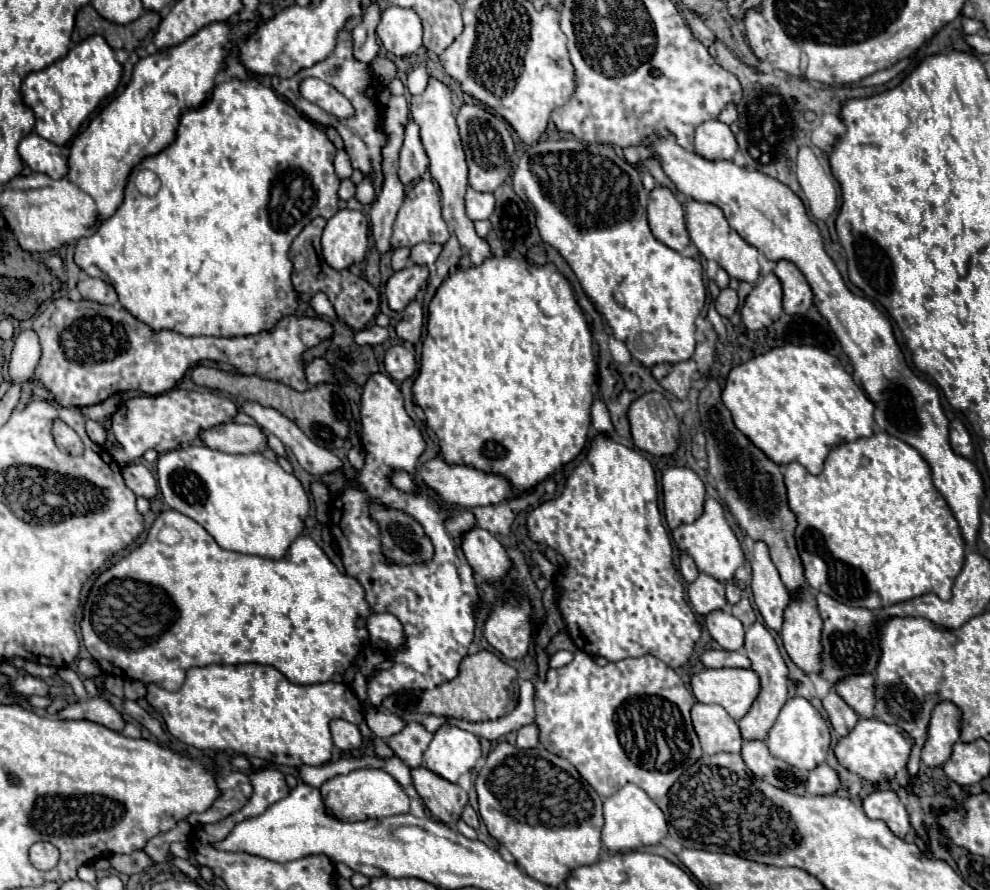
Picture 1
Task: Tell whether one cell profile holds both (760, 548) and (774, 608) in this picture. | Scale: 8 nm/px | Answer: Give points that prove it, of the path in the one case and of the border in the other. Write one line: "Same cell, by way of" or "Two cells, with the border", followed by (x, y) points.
Same cell, by way of (772, 578)

